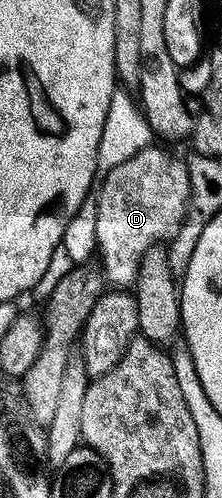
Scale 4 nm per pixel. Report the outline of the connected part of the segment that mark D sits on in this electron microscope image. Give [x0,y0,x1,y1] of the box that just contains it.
[98,145,190,290]

